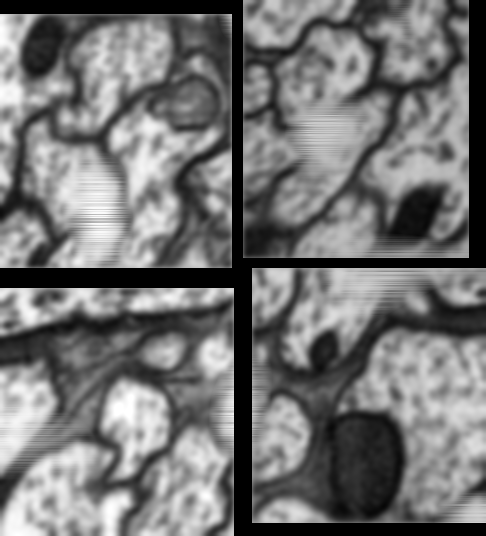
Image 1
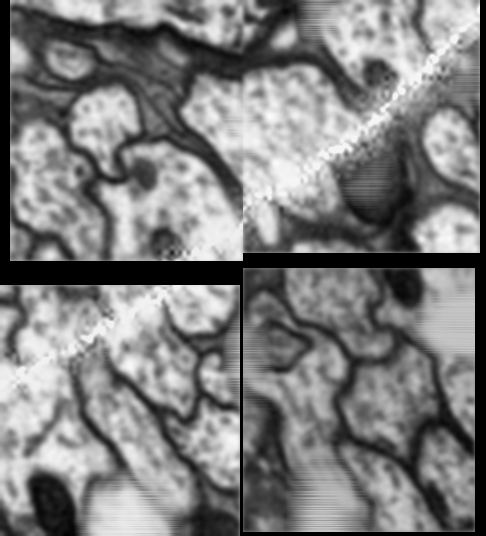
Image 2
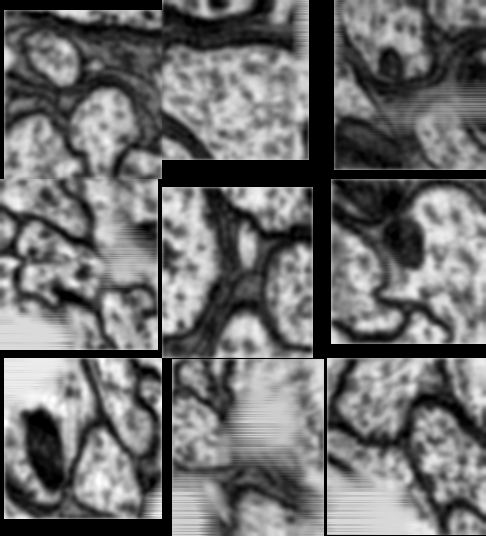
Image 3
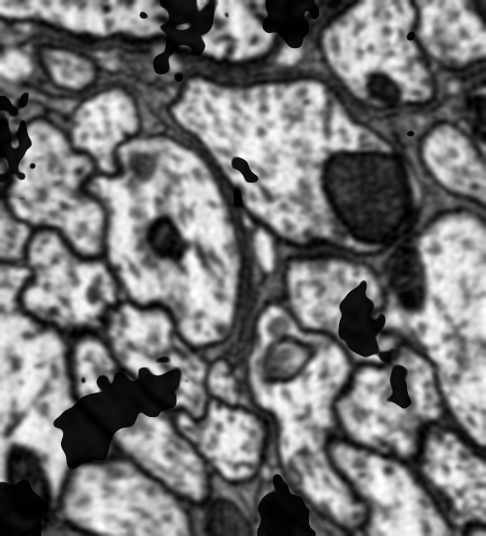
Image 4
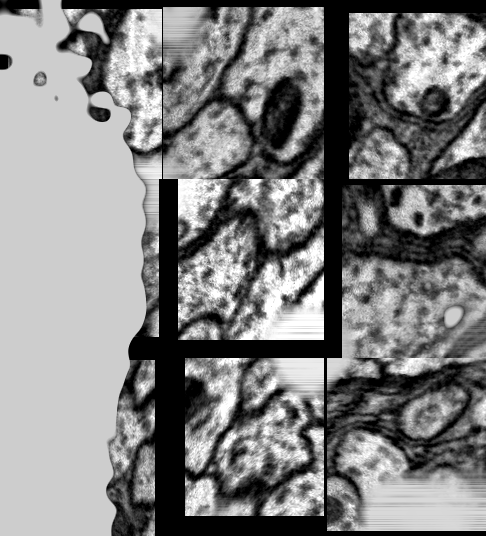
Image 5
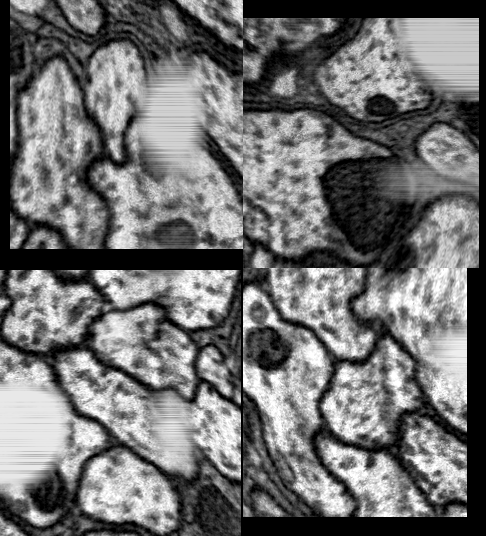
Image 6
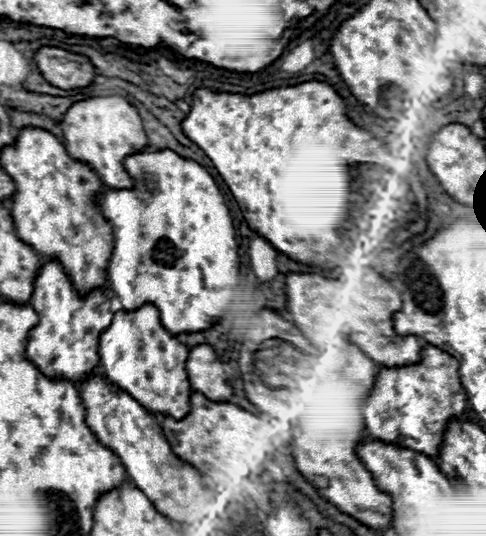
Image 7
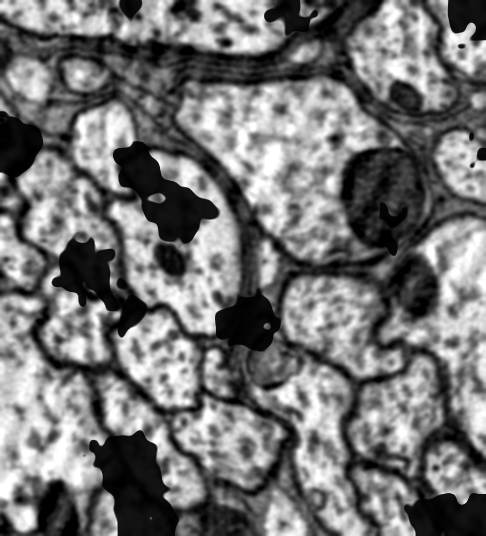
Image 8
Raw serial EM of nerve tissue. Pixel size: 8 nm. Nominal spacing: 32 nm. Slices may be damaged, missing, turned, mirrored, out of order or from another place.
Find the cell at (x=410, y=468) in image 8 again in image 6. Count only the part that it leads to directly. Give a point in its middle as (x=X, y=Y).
(x=363, y=406)

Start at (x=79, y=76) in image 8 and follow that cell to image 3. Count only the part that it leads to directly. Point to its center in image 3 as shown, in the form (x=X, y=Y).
(x=54, y=56)

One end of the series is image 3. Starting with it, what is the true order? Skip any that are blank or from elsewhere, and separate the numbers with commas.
3, 5, 6, 4, 2, 7, 1, 8

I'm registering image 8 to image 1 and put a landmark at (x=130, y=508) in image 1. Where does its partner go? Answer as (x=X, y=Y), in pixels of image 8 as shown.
(x=109, y=217)

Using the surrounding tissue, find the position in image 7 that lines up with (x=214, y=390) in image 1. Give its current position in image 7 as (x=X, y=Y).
(x=15, y=101)

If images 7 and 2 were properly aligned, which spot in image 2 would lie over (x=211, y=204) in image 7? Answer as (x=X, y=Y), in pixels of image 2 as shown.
(x=214, y=196)

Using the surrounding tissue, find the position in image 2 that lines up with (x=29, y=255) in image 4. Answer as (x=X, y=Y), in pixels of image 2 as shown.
(x=17, y=289)

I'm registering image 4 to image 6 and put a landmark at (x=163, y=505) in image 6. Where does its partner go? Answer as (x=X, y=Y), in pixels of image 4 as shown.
(x=171, y=523)

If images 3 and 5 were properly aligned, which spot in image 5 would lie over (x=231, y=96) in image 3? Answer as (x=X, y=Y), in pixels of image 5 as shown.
(x=415, y=308)

